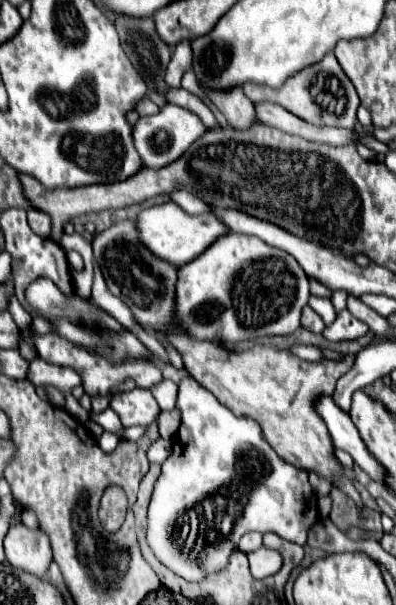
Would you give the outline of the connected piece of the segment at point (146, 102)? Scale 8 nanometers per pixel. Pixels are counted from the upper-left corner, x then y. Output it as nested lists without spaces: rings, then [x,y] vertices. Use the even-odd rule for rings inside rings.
[[[145,95],[143,99],[139,99],[137,101],[137,105],[135,105],[135,111],[139,113],[139,115],[153,115],[153,113],[157,113],[159,111],[159,107]]]

